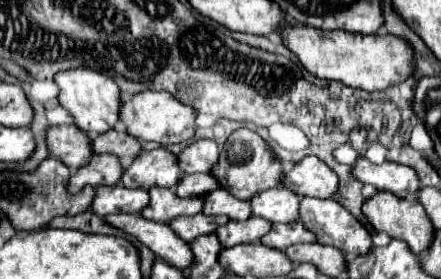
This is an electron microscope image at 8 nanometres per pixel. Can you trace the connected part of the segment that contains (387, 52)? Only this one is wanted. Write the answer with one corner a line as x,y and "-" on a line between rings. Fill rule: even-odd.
289,23
281,33
283,43
299,57
303,67
321,77
335,79
349,87
365,91
383,91
415,75
415,51
411,43
395,35
351,35
347,31
319,31
305,25

